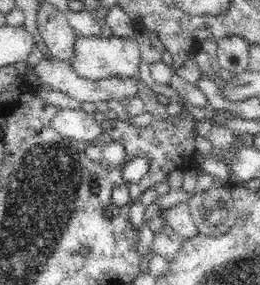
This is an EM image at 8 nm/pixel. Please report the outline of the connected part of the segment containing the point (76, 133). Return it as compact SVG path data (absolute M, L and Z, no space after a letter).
M60 108L52 118L52 127L58 136L84 145L92 144L102 132L101 122L82 109Z

